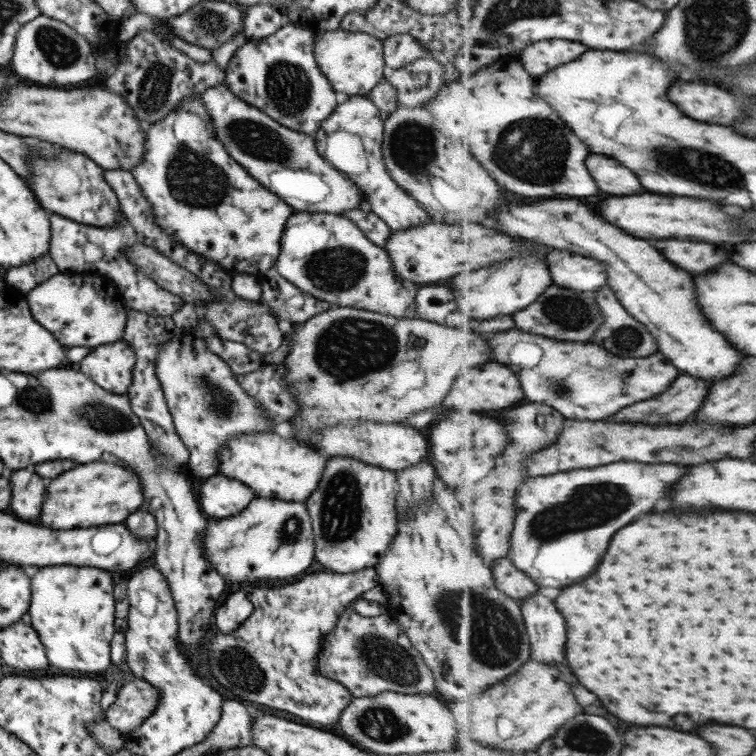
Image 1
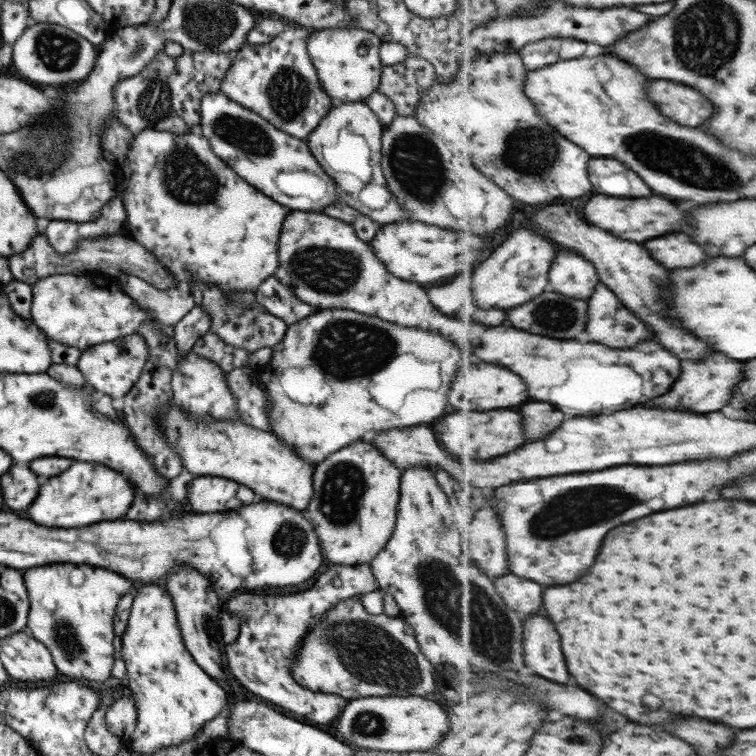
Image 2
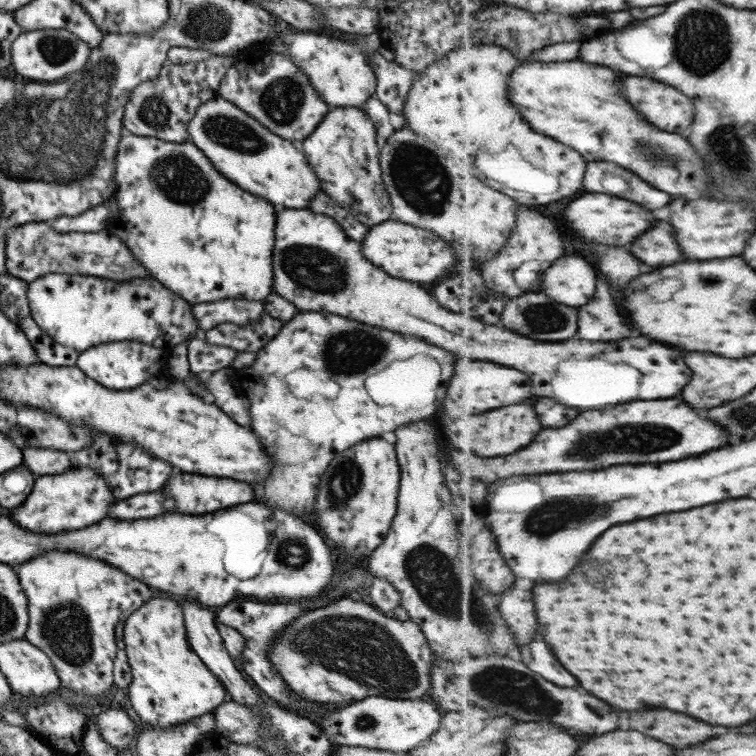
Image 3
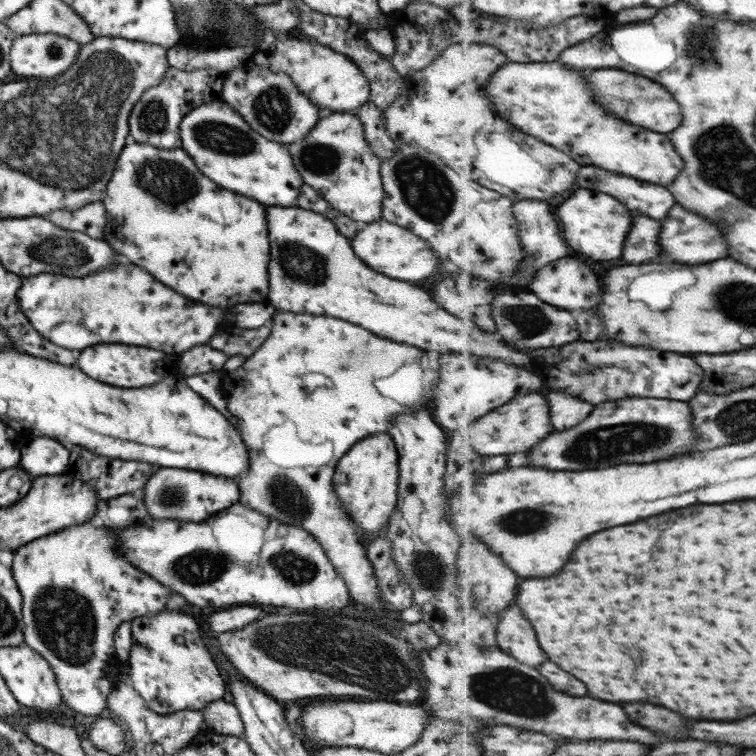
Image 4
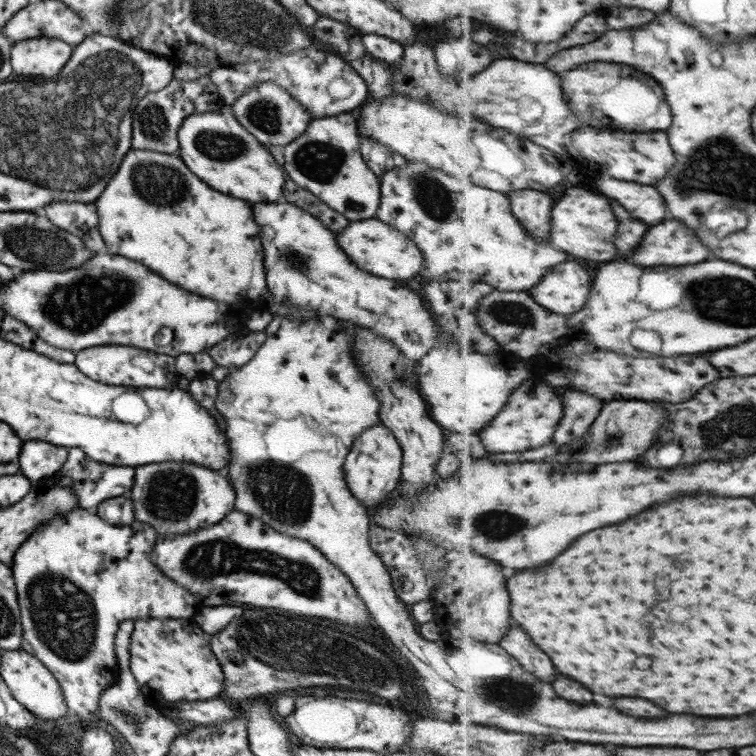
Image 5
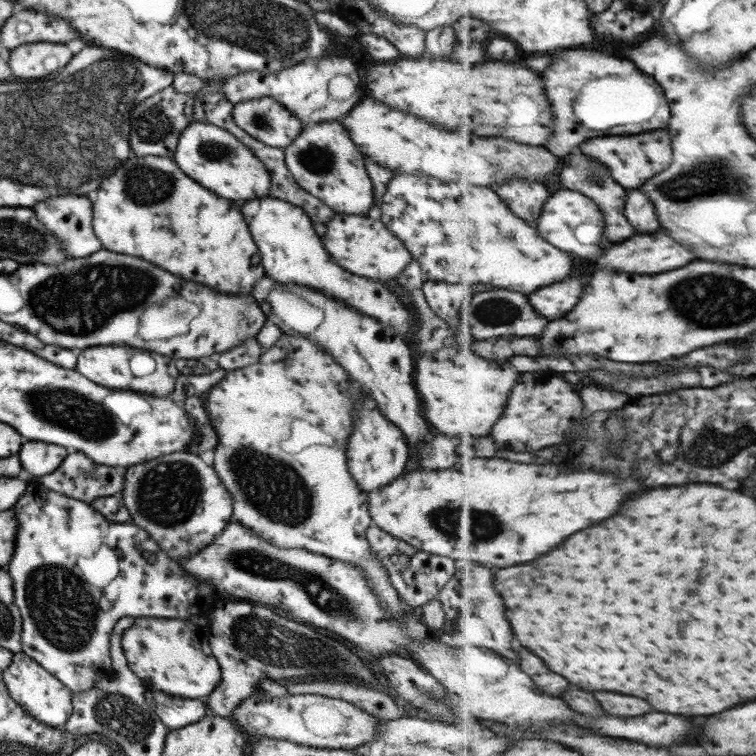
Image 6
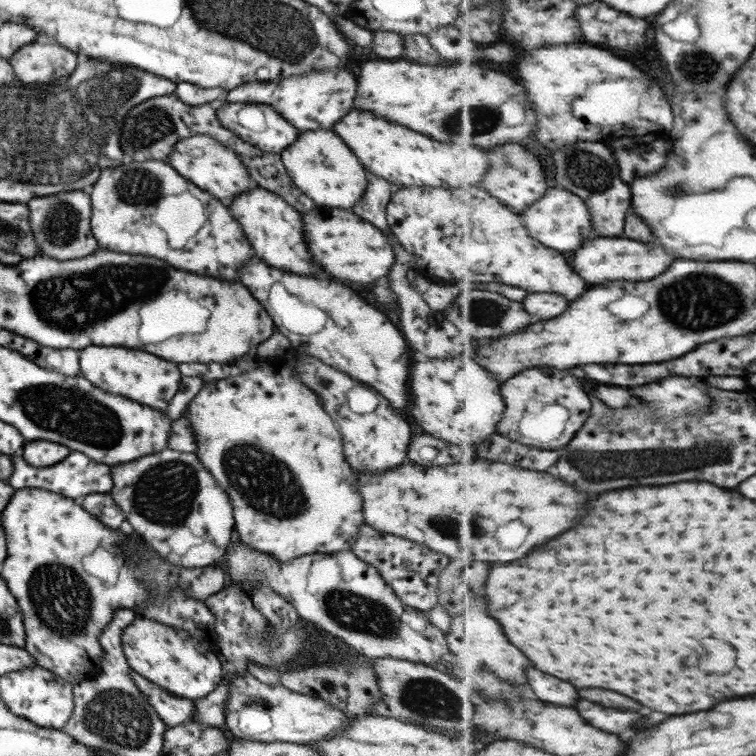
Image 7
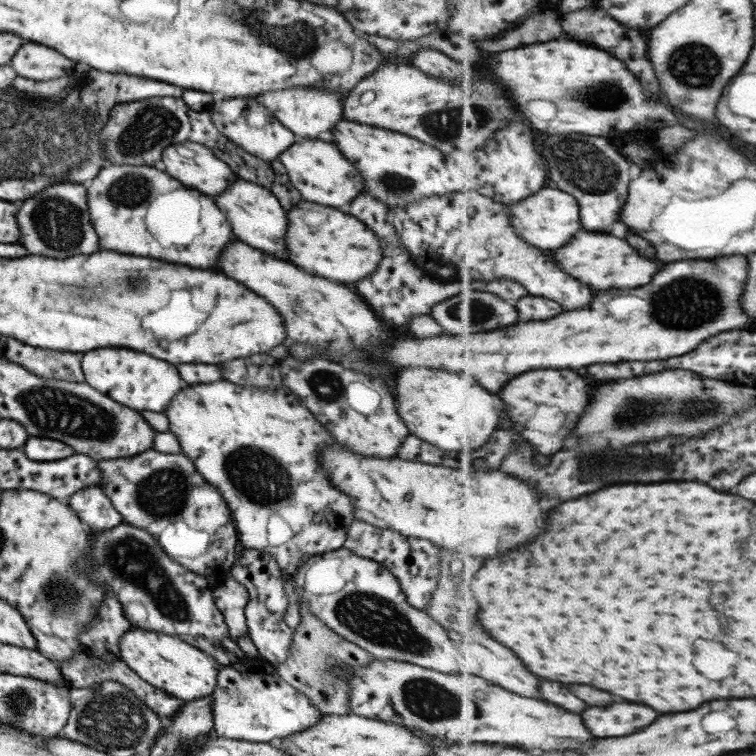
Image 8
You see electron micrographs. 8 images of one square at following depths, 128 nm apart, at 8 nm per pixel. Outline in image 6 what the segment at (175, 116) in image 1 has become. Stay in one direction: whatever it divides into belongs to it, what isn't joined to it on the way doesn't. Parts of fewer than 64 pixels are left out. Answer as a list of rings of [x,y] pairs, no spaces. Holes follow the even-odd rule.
[[[130,155],[109,178],[101,180],[91,201],[93,234],[99,239],[101,248],[109,252],[147,260],[172,276],[181,276],[183,280],[219,293],[250,293],[253,286],[264,278],[261,255],[249,236],[239,206],[201,188],[177,167],[172,157]]]

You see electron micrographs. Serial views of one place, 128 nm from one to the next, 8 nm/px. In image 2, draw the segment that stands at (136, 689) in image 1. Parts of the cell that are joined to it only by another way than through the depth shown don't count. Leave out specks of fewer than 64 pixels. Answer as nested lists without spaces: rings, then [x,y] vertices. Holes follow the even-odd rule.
[[[131,694],[113,701],[105,710],[103,719],[107,731],[123,740],[130,736],[136,725],[135,701]]]

